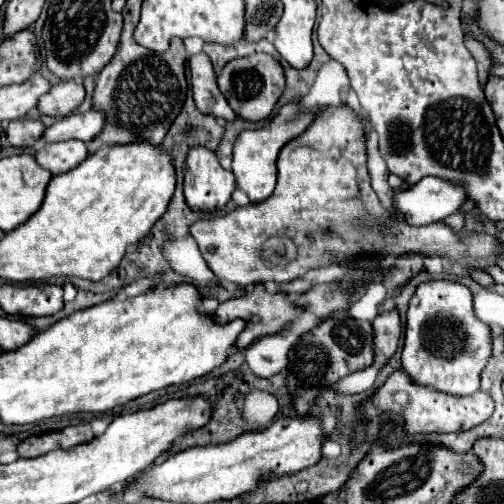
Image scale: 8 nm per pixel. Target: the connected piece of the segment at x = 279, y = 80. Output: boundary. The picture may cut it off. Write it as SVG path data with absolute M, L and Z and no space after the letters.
M252 54L246 58L236 58L230 60L220 76L218 76L218 88L226 96L230 108L244 120L258 122L270 116L272 108L276 106L278 98L282 96L286 88L286 76L278 60L274 60L270 54Z

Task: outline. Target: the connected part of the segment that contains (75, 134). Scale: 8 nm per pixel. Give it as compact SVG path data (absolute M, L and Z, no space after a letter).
M92 108L86 114L70 114L62 120L58 120L56 124L52 124L46 132L44 132L44 140L46 142L60 142L60 140L70 140L70 138L78 138L86 144L90 144L90 140L94 140L102 128L106 124L106 116L102 110Z

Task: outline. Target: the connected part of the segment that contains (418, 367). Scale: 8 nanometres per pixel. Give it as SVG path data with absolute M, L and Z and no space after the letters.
M448 280L424 282L416 288L406 314L406 338L402 348L402 370L418 384L450 396L472 396L480 390L480 370L492 352L490 328L472 312L472 294L466 286Z

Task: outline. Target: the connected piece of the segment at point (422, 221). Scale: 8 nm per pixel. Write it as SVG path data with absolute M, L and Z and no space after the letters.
M426 176L394 196L394 208L412 226L426 226L454 214L466 202L466 186Z

